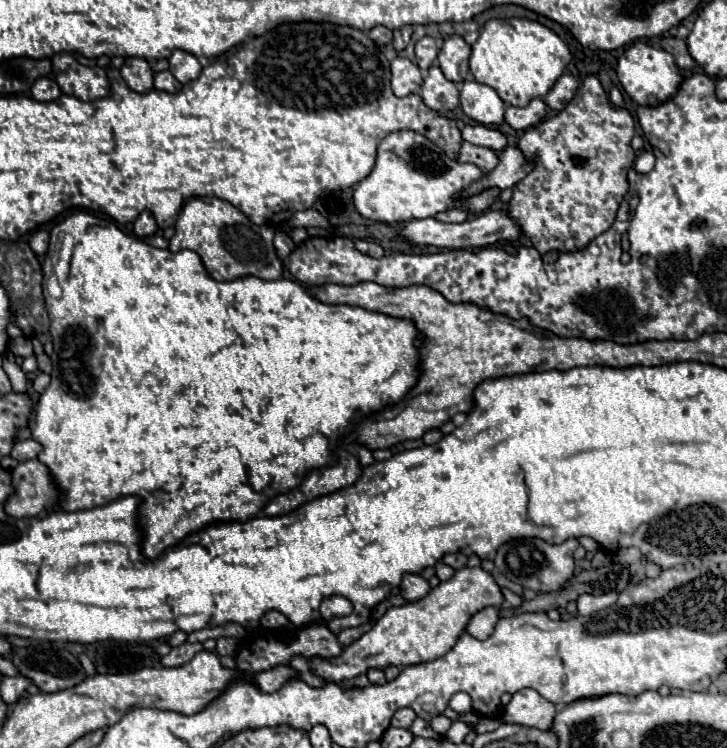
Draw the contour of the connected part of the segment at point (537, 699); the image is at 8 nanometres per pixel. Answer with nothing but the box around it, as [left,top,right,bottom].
[504,688,556,730]

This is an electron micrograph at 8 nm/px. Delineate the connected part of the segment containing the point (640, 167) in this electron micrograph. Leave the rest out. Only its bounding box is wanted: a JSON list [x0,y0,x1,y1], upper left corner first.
[634,152,654,174]

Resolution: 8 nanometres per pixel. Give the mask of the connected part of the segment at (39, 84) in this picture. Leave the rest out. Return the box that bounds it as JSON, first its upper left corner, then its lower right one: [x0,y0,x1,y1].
[32,78,62,102]

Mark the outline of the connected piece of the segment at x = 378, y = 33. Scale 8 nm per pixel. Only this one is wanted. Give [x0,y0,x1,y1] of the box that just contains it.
[368,26,392,46]

